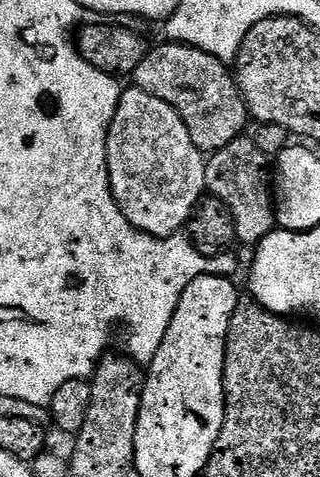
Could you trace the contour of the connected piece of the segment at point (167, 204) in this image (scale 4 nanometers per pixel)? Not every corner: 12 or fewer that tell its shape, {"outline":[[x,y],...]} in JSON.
{"outline":[[125,89],[108,133],[112,195],[162,238],[205,197],[205,151],[178,111]]}

